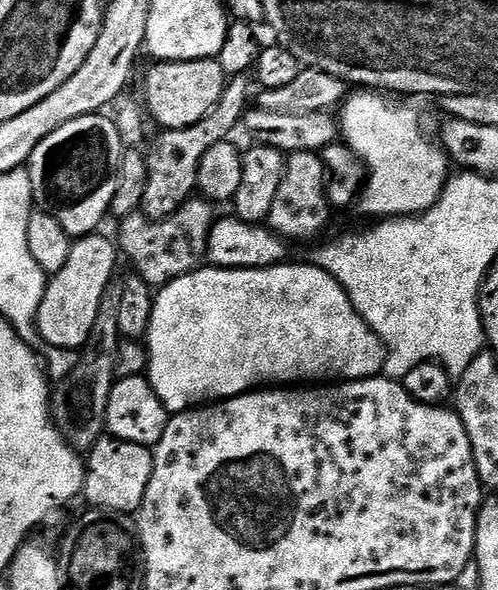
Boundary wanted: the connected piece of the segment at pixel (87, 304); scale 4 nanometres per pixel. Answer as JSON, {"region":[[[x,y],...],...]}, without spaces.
{"region":[[[90,234],[74,239],[71,255],[67,257],[63,270],[48,277],[36,319],[37,332],[46,345],[84,349],[91,326],[95,326],[95,318],[99,314],[99,302],[103,302],[103,294],[114,283],[117,256],[119,260],[118,245],[110,237],[109,241],[101,235]]]}

